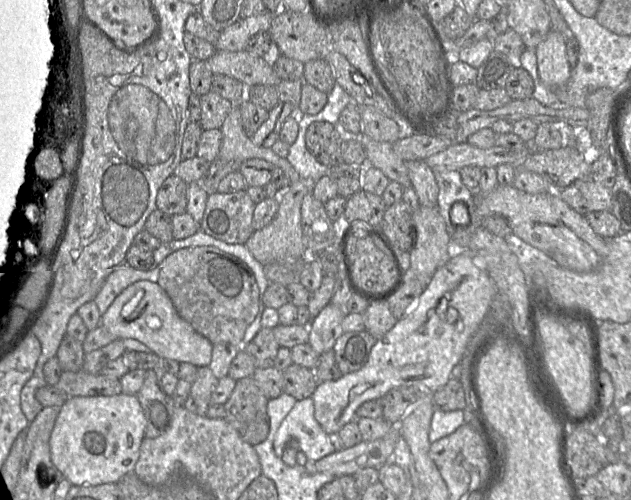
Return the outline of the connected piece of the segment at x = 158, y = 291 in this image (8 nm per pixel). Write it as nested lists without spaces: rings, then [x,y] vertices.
[[[141,280],[124,289],[101,316],[100,325],[114,338],[132,338],[142,342],[160,358],[197,367],[208,366],[211,362],[213,344],[178,314],[157,282]]]

